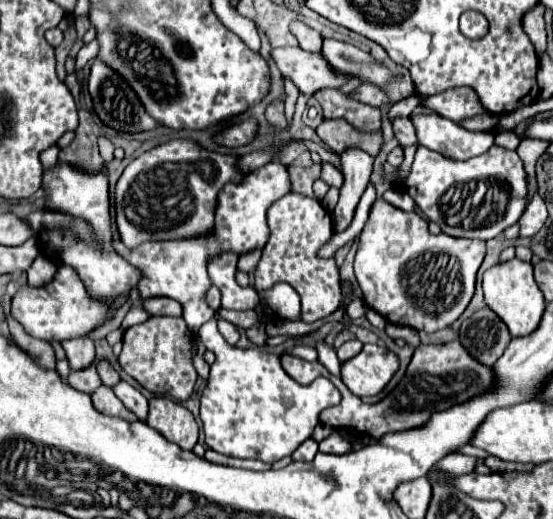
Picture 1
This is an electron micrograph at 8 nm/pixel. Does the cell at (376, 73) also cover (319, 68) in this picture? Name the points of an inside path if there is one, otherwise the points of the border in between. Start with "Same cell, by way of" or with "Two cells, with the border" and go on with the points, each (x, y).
Two cells, with the border (320, 52), (335, 71), (348, 73), (352, 75), (352, 78)

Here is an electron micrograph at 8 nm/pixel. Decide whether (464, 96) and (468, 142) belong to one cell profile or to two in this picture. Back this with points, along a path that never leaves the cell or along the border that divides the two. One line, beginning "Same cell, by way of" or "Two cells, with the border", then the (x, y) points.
Two cells, with the border (427, 111), (435, 112), (437, 113), (437, 115), (441, 115), (441, 117), (450, 119), (455, 123), (461, 124)

